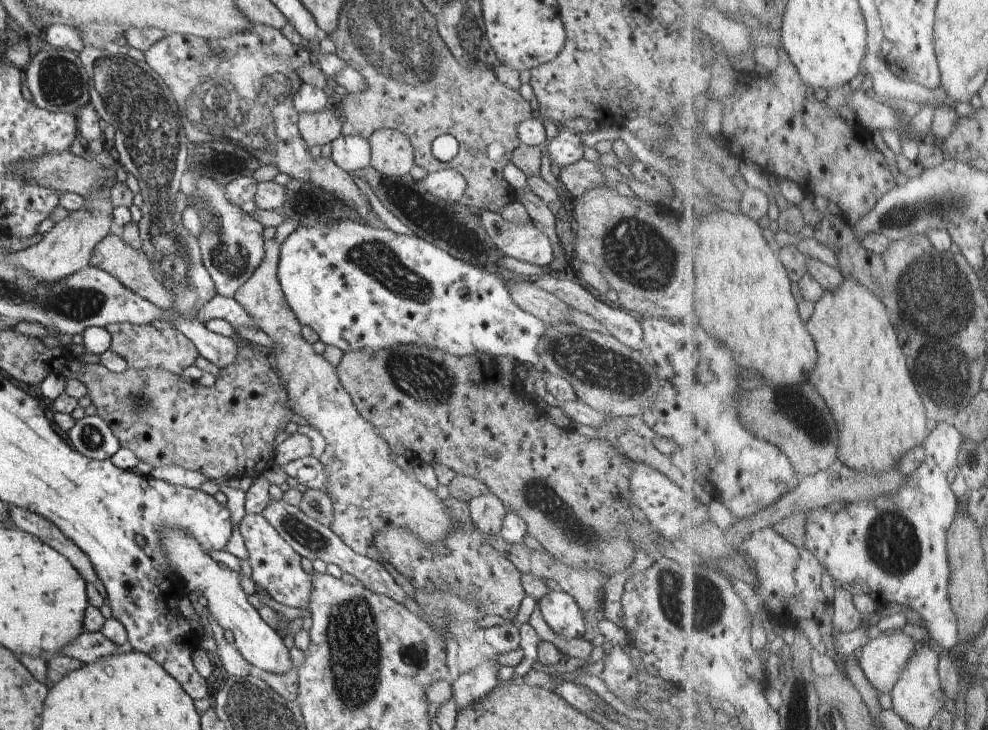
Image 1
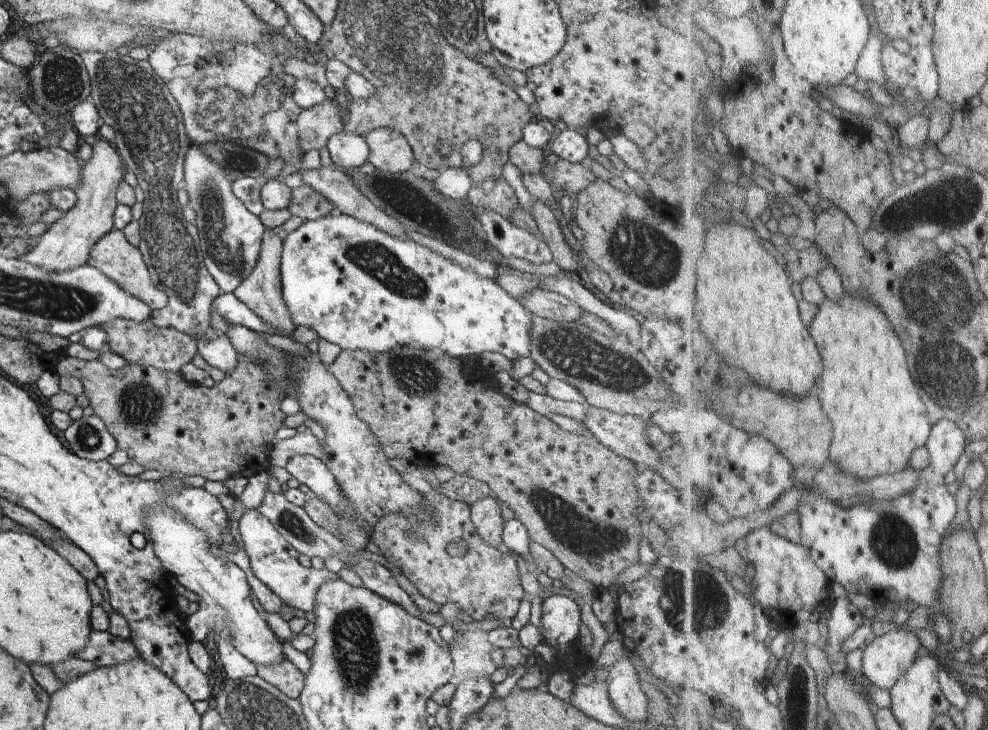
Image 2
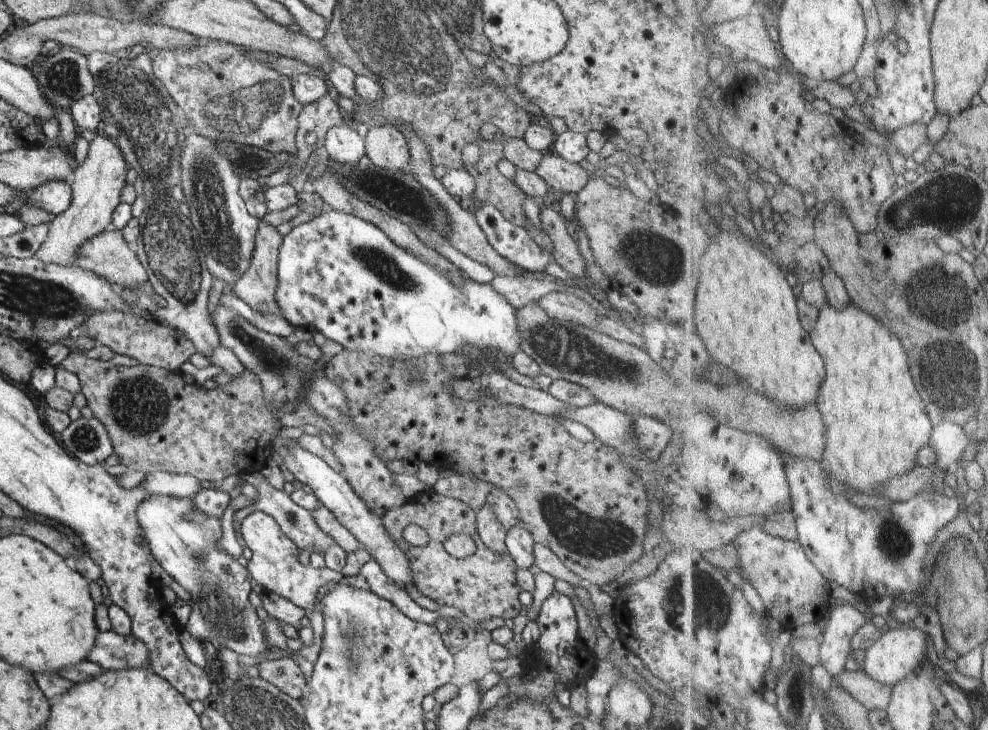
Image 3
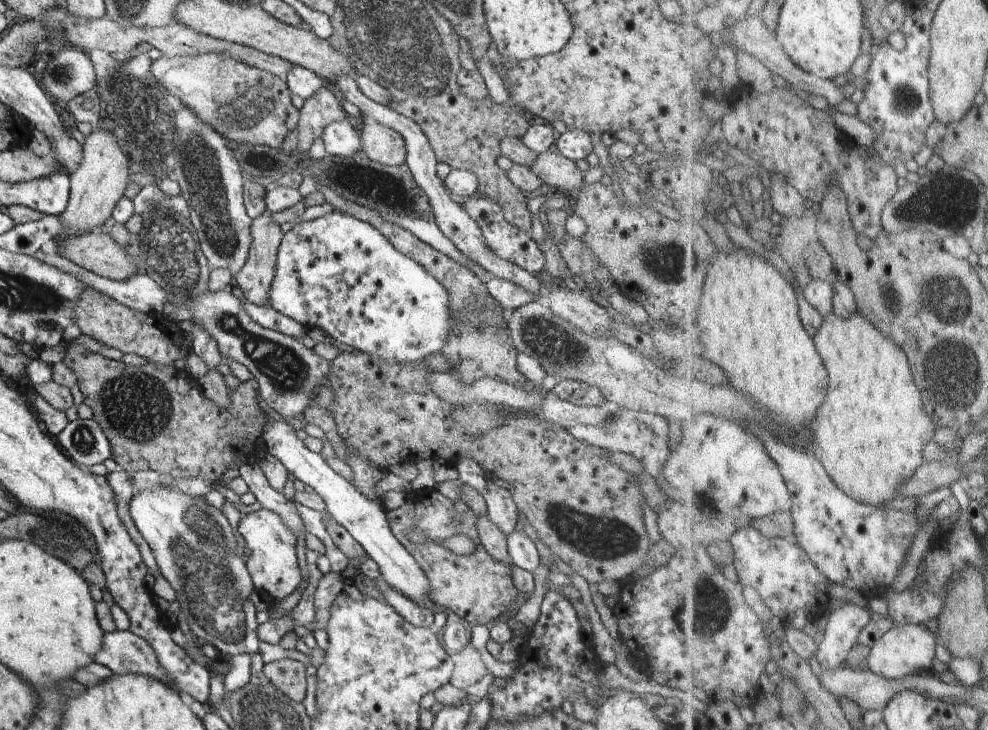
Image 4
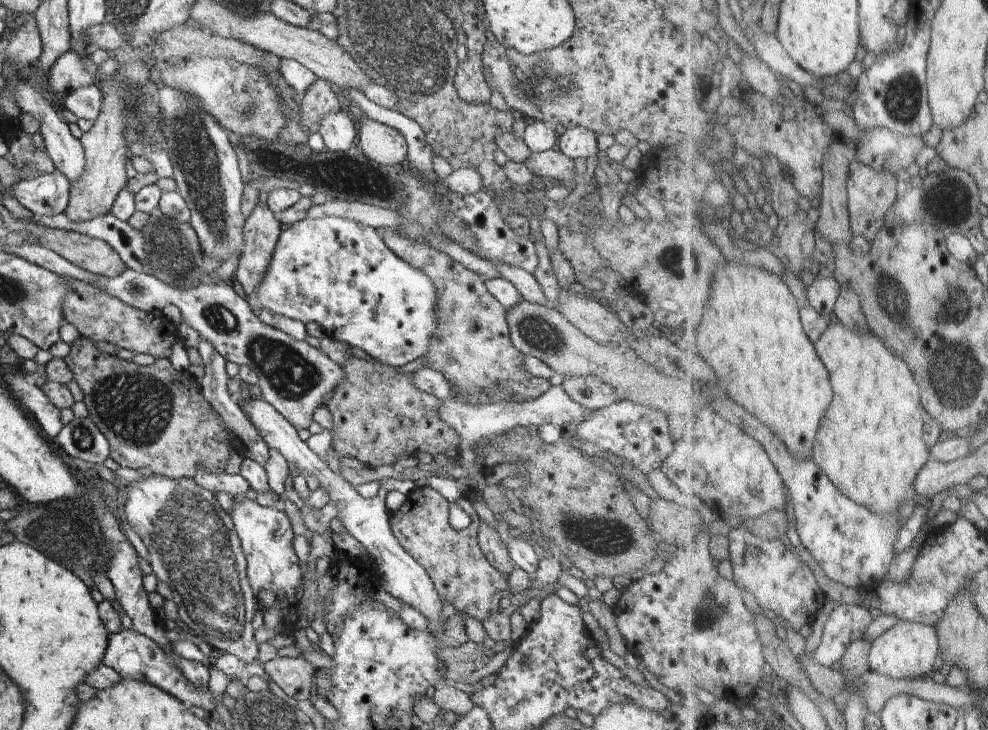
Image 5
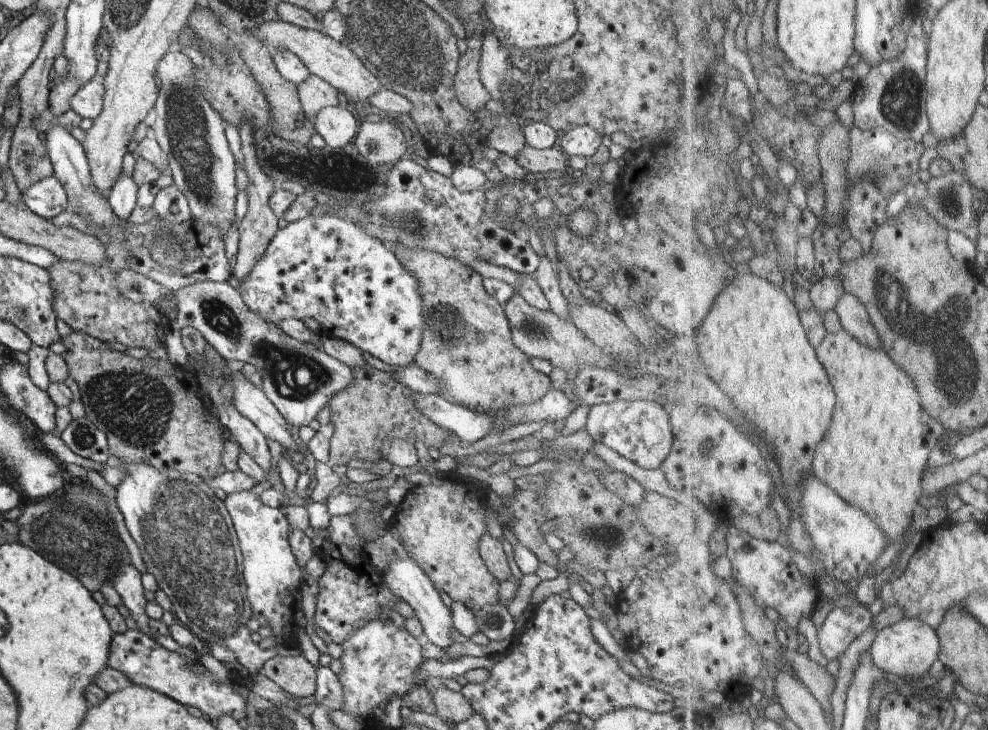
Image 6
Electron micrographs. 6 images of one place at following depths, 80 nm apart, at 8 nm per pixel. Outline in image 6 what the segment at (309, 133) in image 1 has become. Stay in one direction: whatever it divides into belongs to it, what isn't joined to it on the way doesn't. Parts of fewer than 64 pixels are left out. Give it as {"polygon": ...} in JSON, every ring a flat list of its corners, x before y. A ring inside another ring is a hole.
{"polygon":[[312,73,297,86,297,93,305,115,311,122,322,107,338,106,338,91,323,78]]}

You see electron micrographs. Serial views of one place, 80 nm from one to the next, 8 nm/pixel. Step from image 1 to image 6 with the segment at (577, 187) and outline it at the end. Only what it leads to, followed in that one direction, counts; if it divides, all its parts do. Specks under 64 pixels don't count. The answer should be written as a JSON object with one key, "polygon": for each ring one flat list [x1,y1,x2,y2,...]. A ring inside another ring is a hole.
{"polygon":[[526,143,515,159,526,172,549,176,566,172,568,157,559,148,537,149]]}

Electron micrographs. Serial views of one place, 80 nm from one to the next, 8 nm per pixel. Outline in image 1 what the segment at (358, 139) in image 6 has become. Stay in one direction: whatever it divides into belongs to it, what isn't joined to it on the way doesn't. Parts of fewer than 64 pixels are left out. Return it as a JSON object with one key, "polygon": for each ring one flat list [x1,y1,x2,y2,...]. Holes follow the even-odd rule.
{"polygon":[[378,129,368,140,371,148,371,164,378,172,388,177,403,177,410,174,414,163,412,143,400,131]]}

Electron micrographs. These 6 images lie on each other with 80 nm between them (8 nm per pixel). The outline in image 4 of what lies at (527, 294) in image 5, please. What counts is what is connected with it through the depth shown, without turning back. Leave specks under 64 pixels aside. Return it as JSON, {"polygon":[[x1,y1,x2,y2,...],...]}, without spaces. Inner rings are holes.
{"polygon":[[346,75,336,79,336,84,342,90,342,94,346,100,356,104,361,110,362,115,366,120,376,121,377,123,389,126,396,132,399,132,405,140,407,148,407,157,405,163,408,165,410,172,412,173,415,183,425,192,431,204,433,215,433,222,436,226,466,255,471,258,473,262,477,262,484,268,489,276,500,277,503,280,514,282,517,286,522,286,524,290,532,292,532,294,538,294,542,291,542,284,537,279,535,274,529,274,526,270,520,268,512,262,506,262,499,256,496,256,489,250,485,243,482,231,480,227,467,215,467,212,460,205,460,200,456,199,446,189,444,182,436,176,436,163,438,161,433,148,429,144,429,140,423,133,421,126,410,118,398,114,392,107,388,105,379,105,372,99,369,99,358,88,356,77]]}

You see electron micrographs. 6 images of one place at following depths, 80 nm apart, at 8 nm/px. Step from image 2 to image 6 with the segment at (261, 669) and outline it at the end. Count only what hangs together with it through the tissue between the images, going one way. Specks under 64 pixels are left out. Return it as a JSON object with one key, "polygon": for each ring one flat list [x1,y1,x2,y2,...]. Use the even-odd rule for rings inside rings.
{"polygon":[[302,652,297,656,274,655,262,665,262,673,293,697,314,696,317,690,316,671]]}

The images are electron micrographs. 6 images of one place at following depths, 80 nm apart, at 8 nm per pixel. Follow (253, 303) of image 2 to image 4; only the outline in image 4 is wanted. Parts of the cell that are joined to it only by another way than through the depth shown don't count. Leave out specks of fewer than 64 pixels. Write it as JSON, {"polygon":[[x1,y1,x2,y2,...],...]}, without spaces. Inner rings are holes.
{"polygon":[[266,210,260,216,251,219,252,242,244,266,236,273,233,280,234,290,243,300,255,305,268,305,269,290,275,273,275,262,283,234,280,225,274,222,271,212]]}

